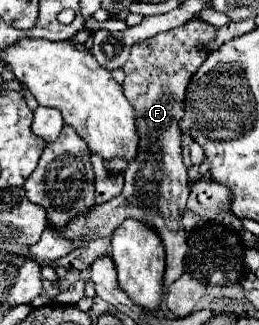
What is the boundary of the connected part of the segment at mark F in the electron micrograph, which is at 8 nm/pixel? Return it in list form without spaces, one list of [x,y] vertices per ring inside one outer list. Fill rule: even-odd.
[[[189,21],[177,29],[165,31],[131,47],[131,55],[123,65],[125,81],[123,89],[127,99],[135,107],[137,131],[139,131],[139,155],[135,163],[127,167],[127,185],[123,193],[107,203],[95,205],[81,215],[75,215],[65,227],[53,227],[61,237],[69,241],[93,241],[97,237],[113,237],[117,227],[125,219],[137,219],[151,227],[163,241],[167,267],[165,287],[171,285],[183,273],[185,257],[185,229],[181,215],[189,197],[187,167],[181,161],[181,131],[179,117],[183,117],[185,89],[193,73],[207,57],[205,43],[215,37],[215,27],[205,21]]]

